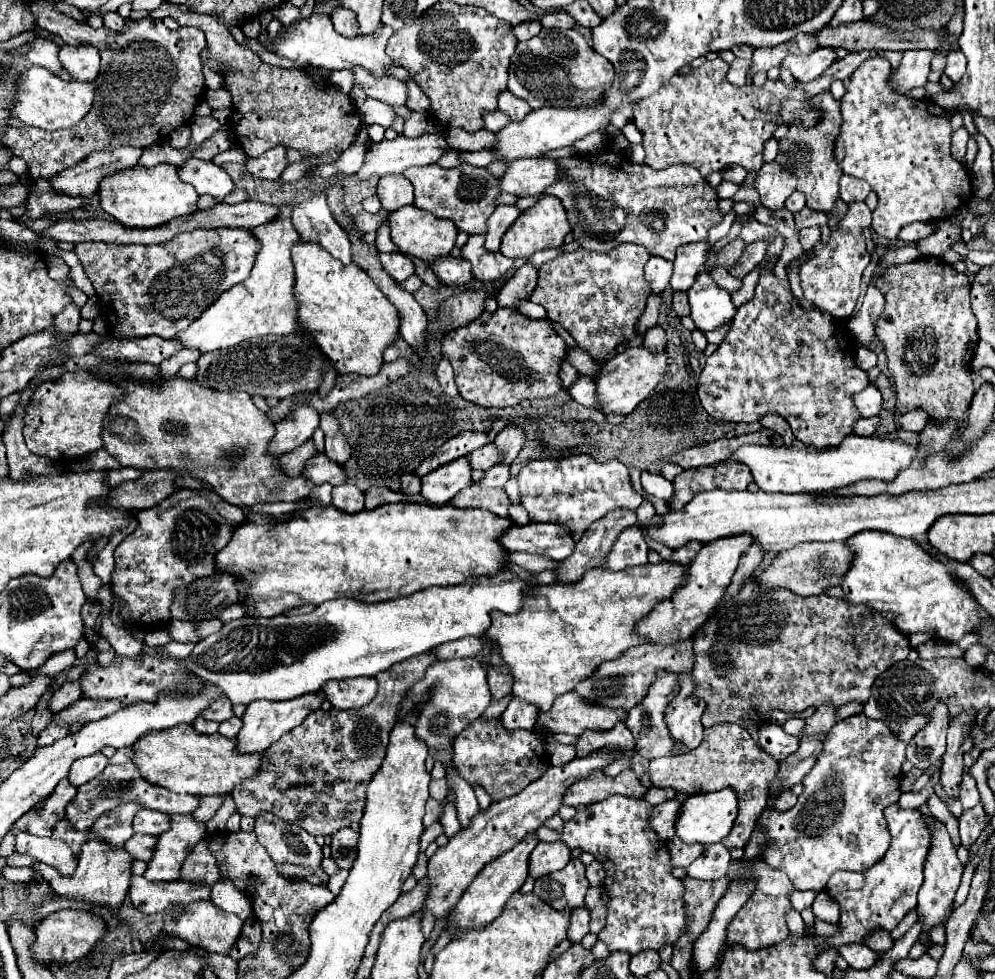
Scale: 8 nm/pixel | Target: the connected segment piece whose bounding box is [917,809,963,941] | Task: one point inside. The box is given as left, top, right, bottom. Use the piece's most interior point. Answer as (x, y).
(943, 870)

